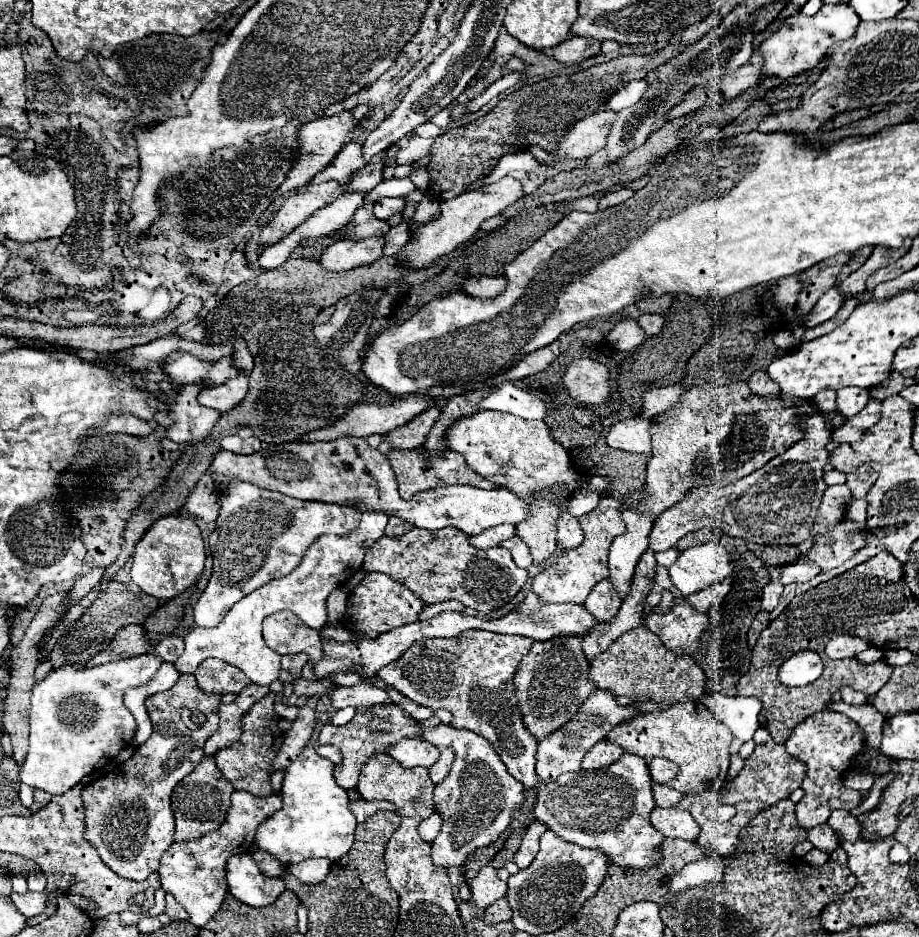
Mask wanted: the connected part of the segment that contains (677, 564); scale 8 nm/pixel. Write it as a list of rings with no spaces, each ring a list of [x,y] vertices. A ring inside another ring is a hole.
[[[707,542],[683,550],[667,570],[675,588],[683,596],[689,596],[721,582],[733,568],[729,552],[719,542]]]

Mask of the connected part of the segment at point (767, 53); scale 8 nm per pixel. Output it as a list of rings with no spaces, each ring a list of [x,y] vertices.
[[[825,4],[815,16],[805,16],[803,12],[789,16],[781,28],[759,46],[759,52],[765,56],[763,74],[785,80],[813,68],[827,54],[827,48],[831,48],[835,42],[849,40],[859,22],[857,12],[849,4]]]

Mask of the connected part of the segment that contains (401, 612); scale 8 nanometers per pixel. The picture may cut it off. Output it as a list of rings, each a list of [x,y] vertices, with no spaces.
[[[367,572],[365,578],[349,592],[347,610],[341,618],[341,626],[351,632],[351,642],[359,642],[363,638],[377,638],[383,632],[415,622],[425,606],[427,604],[419,596],[415,596],[405,584],[393,582],[387,574]]]

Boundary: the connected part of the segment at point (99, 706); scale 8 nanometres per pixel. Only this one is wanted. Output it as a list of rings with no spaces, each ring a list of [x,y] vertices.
[[[149,652],[93,668],[65,664],[51,670],[33,686],[31,734],[29,750],[19,770],[21,782],[59,796],[79,784],[83,776],[111,762],[135,736],[135,718],[123,704],[125,688],[145,684],[163,662],[159,654]]]

